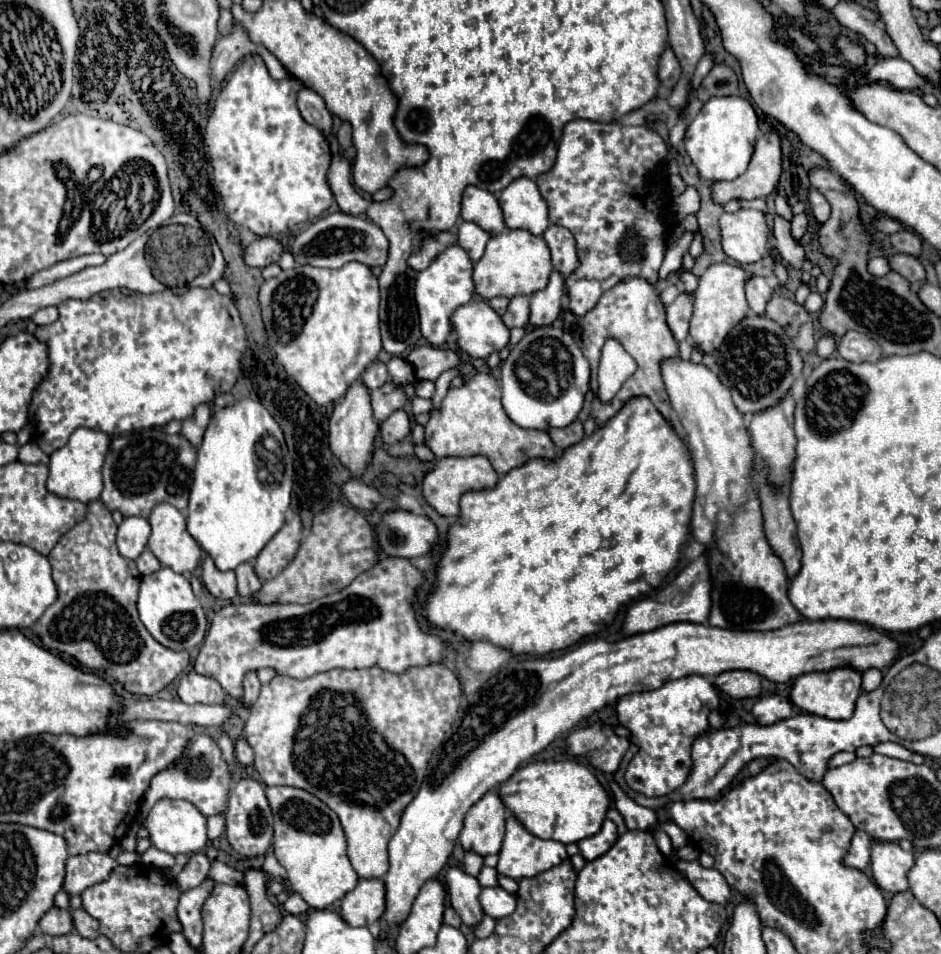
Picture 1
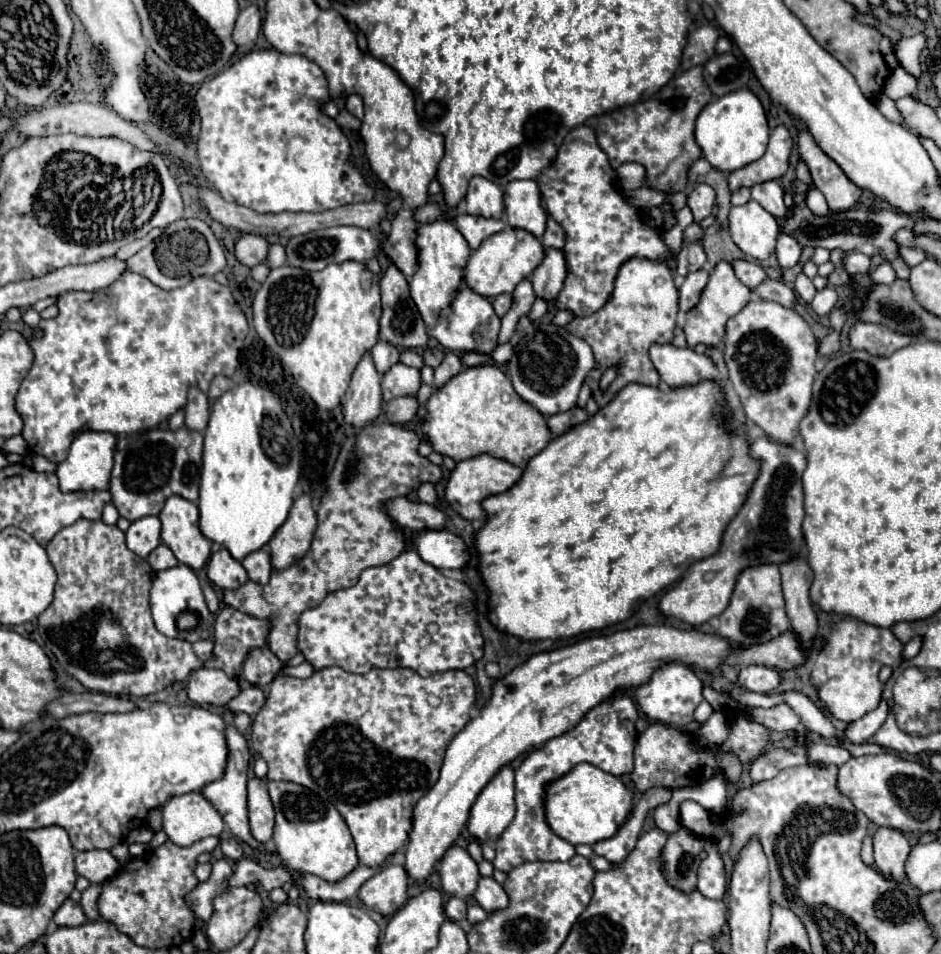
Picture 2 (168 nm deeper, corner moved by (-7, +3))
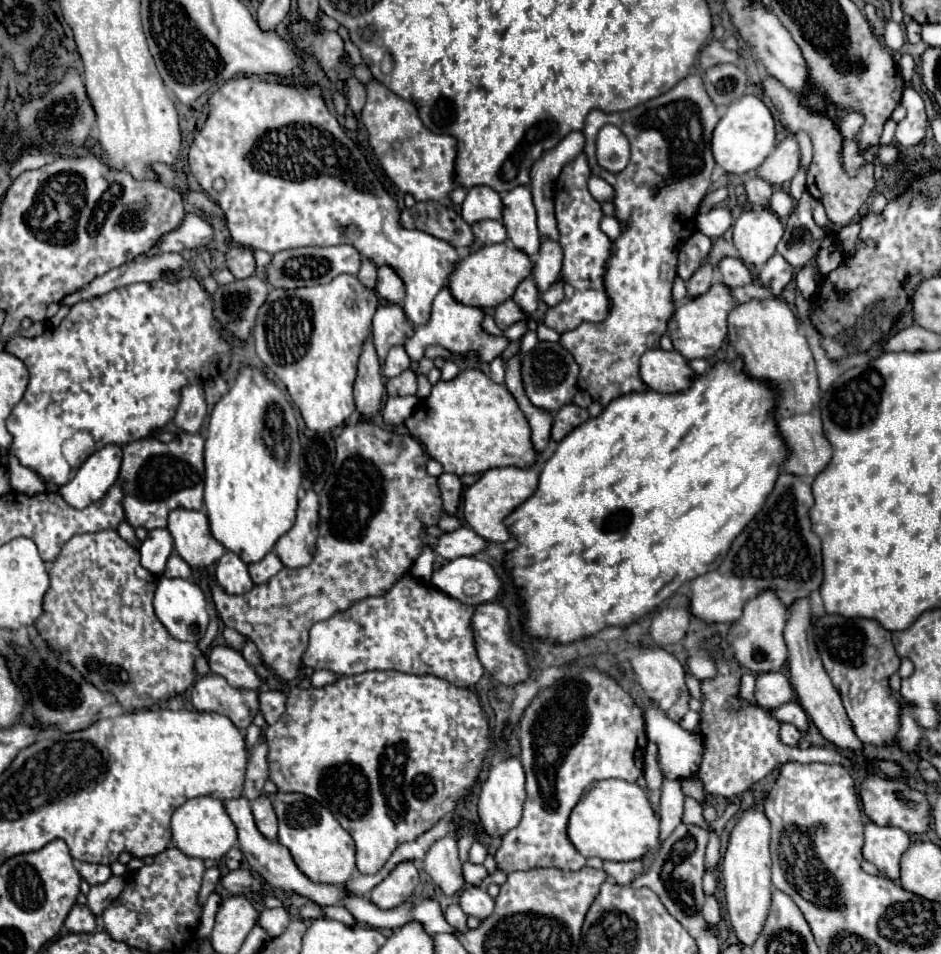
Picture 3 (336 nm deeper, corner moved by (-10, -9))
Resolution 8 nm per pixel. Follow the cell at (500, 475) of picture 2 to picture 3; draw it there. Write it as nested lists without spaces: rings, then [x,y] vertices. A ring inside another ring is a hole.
[[[502,467],[490,469],[464,493],[464,517],[468,525],[490,543],[504,543],[510,539],[510,531],[504,519],[520,507],[538,487],[538,473],[534,467]]]

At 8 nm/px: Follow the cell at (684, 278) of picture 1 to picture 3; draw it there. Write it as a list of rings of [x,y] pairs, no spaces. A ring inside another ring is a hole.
[[[696,231],[682,247],[680,251],[680,257],[678,257],[678,275],[688,281],[692,277],[692,273],[708,259],[708,253],[710,253],[710,247],[712,247],[712,241],[702,235],[700,231]]]

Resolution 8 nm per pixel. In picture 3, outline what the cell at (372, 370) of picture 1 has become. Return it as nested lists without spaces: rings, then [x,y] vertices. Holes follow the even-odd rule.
[[[394,345],[386,357],[386,365],[384,365],[384,375],[390,379],[390,377],[396,377],[400,375],[402,371],[406,371],[410,367],[410,357],[408,353],[400,347],[400,345]]]

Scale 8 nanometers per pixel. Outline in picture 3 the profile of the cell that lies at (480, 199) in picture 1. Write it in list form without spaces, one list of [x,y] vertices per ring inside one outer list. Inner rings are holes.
[[[470,187],[462,203],[462,217],[466,223],[478,223],[484,219],[502,219],[502,201],[492,187]]]

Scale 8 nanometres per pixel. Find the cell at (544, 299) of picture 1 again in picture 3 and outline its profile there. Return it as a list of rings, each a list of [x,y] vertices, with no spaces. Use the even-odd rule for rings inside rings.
[[[542,237],[540,251],[536,255],[536,263],[532,269],[532,279],[538,291],[546,291],[554,281],[560,279],[562,271],[562,247],[558,241],[550,237]]]

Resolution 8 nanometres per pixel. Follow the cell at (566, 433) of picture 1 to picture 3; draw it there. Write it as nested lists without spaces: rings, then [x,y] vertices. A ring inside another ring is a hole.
[[[574,403],[564,405],[556,417],[554,417],[554,427],[552,427],[552,439],[558,443],[562,441],[574,427],[578,427],[580,423],[584,423],[588,419],[588,411],[584,407],[578,407]]]

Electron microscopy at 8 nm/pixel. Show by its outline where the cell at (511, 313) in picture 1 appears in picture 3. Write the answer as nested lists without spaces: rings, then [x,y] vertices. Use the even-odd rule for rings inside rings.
[[[532,277],[522,279],[512,299],[514,299],[514,301],[520,305],[520,309],[526,311],[528,315],[534,313],[536,307],[538,307],[538,289],[536,289],[536,285],[534,285],[534,279],[532,279]]]

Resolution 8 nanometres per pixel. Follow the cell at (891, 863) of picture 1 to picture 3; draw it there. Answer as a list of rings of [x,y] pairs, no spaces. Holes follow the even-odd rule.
[[[868,821],[864,825],[862,857],[874,863],[880,875],[888,879],[900,877],[900,857],[910,847],[910,837],[898,827],[880,827]]]

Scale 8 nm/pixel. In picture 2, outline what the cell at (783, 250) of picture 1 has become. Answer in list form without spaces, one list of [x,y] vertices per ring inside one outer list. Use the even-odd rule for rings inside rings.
[[[767,181],[751,187],[751,197],[765,207],[773,217],[787,219],[787,207],[783,203],[783,189],[777,181]]]

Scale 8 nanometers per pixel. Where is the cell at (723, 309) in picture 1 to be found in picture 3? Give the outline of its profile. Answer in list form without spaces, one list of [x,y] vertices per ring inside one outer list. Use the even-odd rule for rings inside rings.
[[[716,283],[706,293],[694,299],[686,299],[682,305],[676,307],[674,315],[668,321],[668,335],[672,339],[674,351],[678,351],[688,361],[712,357],[726,339],[726,317],[734,307],[734,297],[724,283]]]

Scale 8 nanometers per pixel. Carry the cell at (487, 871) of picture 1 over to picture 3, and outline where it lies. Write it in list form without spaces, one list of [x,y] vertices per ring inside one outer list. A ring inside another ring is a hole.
[[[466,861],[462,865],[462,875],[464,875],[464,881],[466,883],[480,885],[480,881],[486,877],[486,869],[484,869],[484,865],[474,865],[474,863]]]

